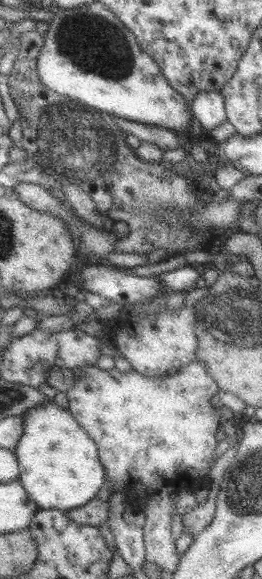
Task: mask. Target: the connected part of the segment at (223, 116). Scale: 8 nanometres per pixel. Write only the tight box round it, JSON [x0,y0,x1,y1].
[191,91,227,132]

